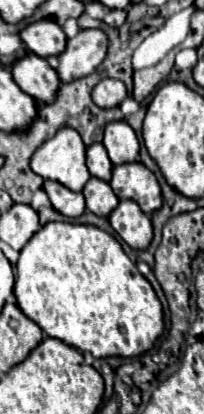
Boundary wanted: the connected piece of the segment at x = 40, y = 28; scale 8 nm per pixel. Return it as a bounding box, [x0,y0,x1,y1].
[18,19,66,57]

